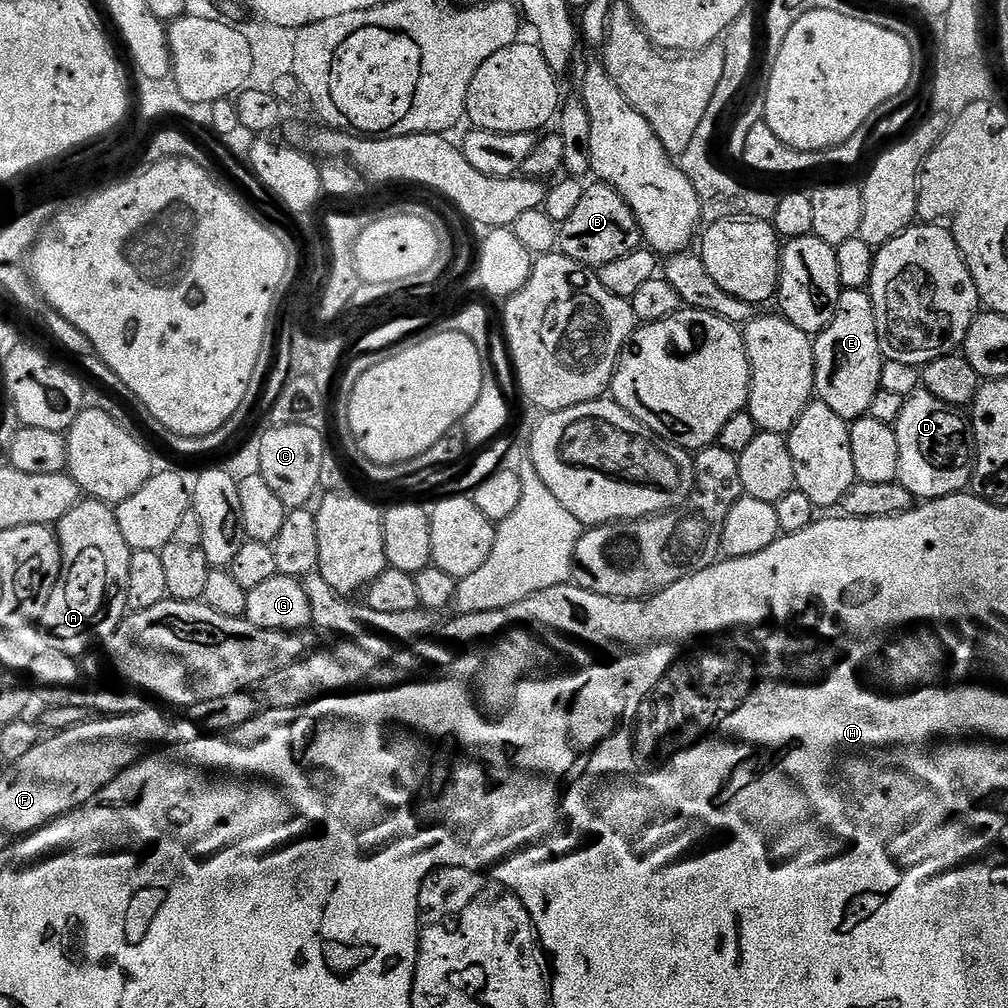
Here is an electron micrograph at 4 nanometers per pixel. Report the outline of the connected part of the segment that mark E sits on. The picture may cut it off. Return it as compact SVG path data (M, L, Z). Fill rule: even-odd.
M865 289L841 291L834 322L814 340L814 362L816 363L815 395L838 418L846 421L859 420L861 416L872 416L878 422L895 426L902 414L905 396L880 390L880 375L885 359L880 355L880 339L876 333L876 307Z

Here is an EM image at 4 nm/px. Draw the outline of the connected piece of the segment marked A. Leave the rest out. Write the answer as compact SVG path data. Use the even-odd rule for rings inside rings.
M81 499L60 519L54 531L60 541L60 581L38 624L51 648L80 658L95 640L100 642L111 636L124 621L133 550L122 538L122 530L118 530L115 511L101 500Z

